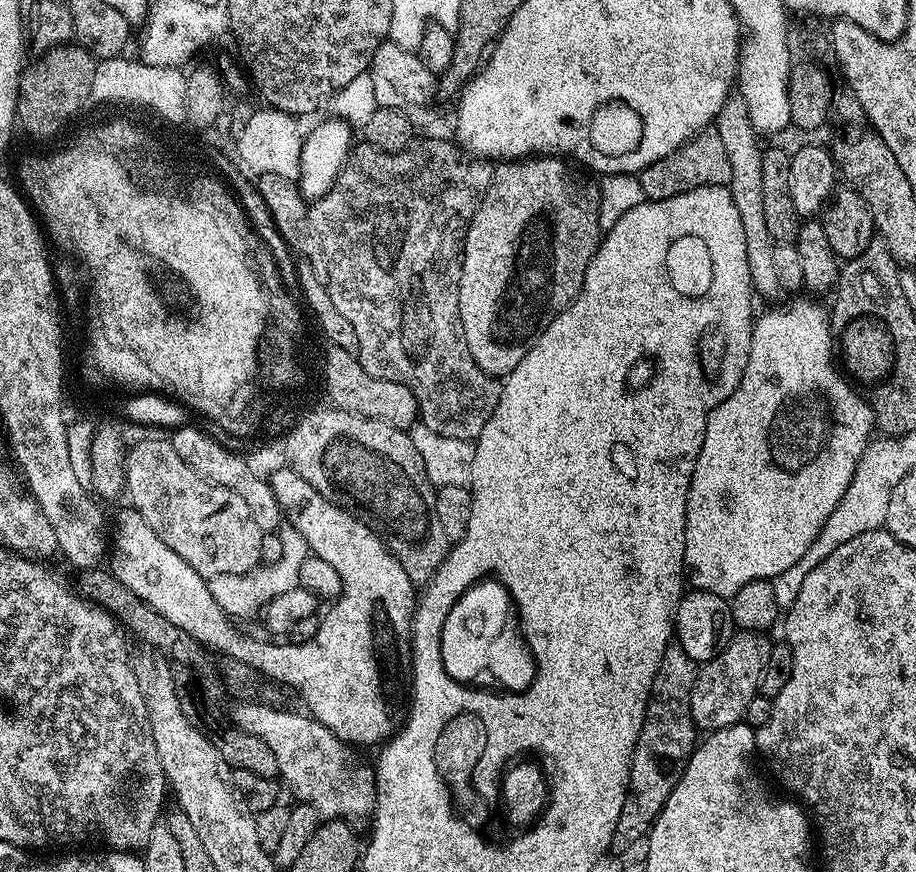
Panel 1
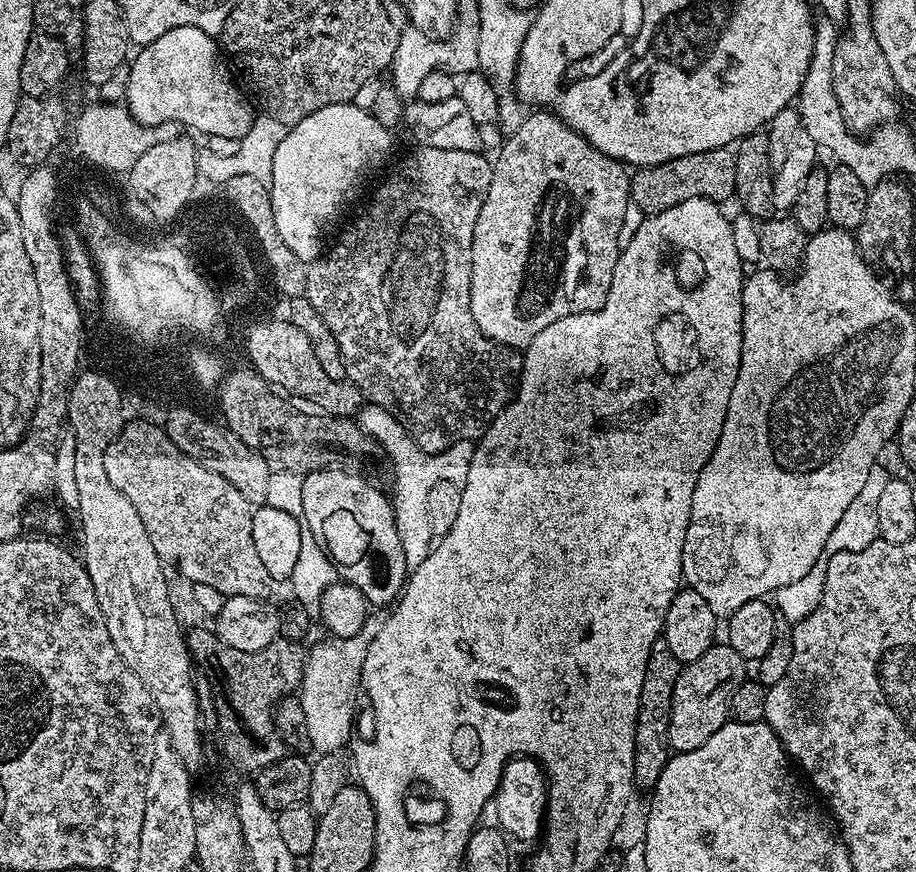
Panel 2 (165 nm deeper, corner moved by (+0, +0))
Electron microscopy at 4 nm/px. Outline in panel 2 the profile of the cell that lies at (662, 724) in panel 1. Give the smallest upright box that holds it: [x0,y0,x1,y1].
[633,639,681,790]

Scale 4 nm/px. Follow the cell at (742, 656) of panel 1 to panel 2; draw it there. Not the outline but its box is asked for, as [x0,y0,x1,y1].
[668,642,750,753]

